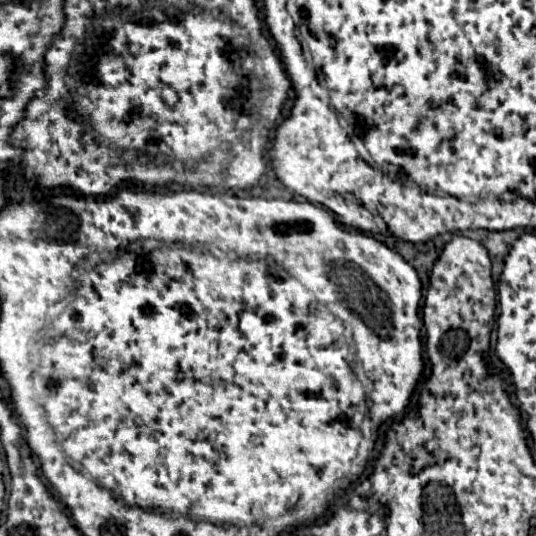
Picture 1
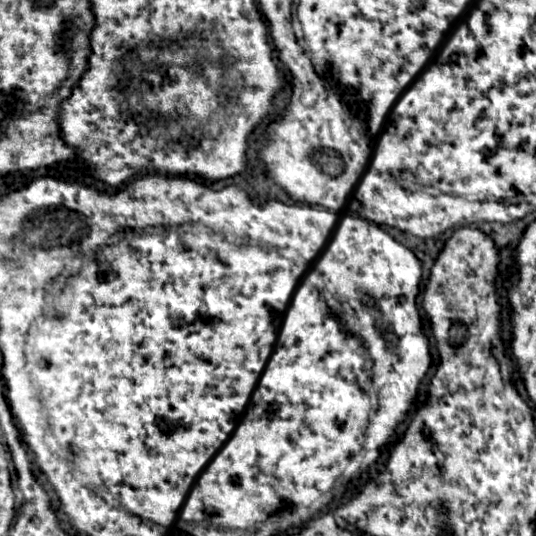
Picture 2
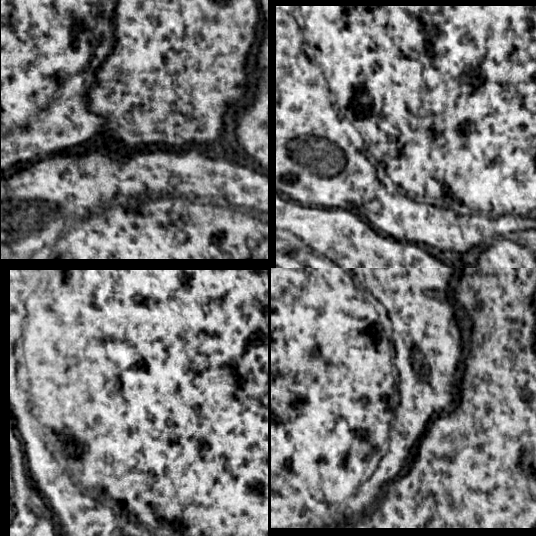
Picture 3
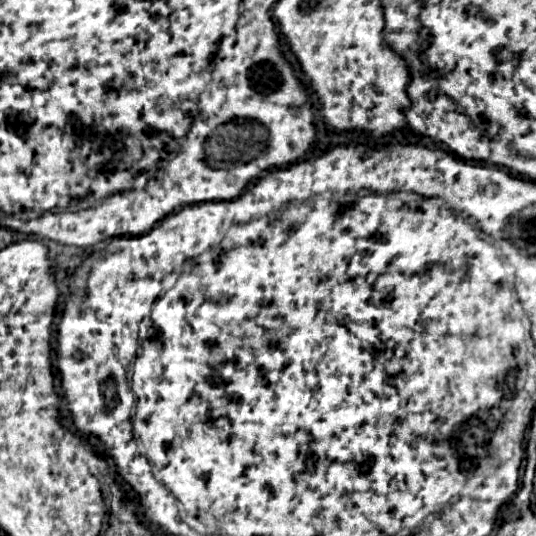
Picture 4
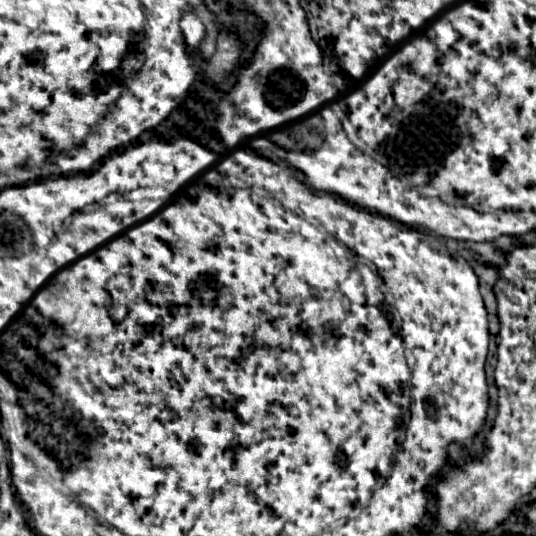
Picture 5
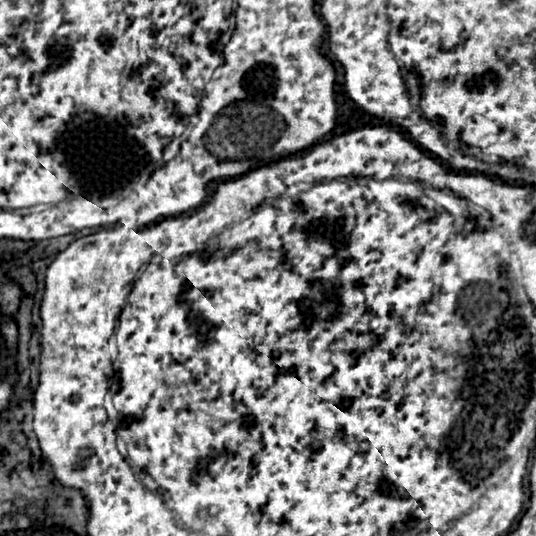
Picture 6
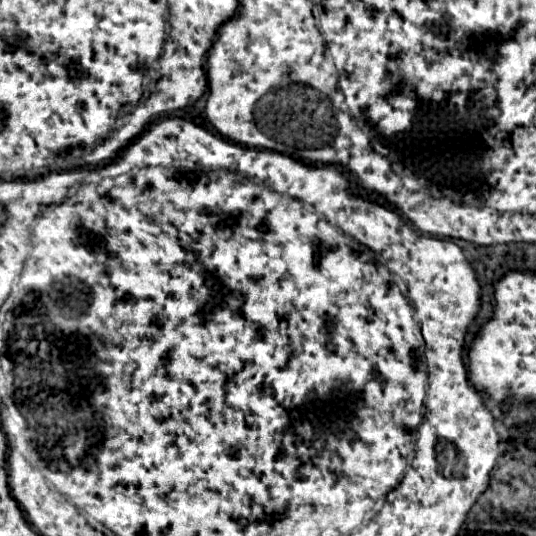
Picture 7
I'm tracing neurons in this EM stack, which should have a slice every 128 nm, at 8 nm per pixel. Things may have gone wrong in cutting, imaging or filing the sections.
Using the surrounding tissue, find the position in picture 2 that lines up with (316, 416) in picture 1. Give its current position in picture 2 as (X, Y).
(305, 409)

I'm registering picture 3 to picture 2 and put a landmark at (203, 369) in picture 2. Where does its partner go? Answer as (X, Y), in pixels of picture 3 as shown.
(206, 366)

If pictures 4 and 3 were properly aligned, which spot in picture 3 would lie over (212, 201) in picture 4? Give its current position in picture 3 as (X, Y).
(330, 207)

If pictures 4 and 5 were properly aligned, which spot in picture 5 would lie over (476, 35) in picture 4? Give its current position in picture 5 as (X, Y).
(64, 41)

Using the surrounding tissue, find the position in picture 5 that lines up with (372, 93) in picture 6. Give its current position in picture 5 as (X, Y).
(176, 98)

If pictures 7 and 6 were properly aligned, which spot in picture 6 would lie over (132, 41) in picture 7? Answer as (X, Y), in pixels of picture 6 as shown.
(408, 47)

